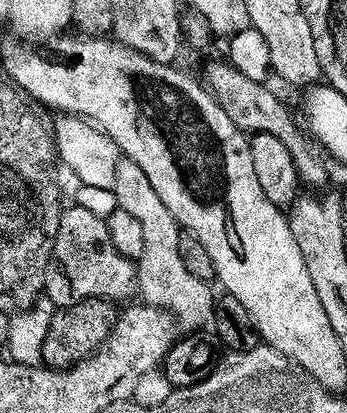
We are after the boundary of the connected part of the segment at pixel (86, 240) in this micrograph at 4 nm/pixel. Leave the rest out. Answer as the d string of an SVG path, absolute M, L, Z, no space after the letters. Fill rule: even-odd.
M73 204L71 208L65 208L60 214L58 235L52 244L52 262L46 274L46 295L56 307L73 305L91 297L101 297L113 303L127 302L129 300L127 297L131 293L135 294L138 289L137 266L130 259L118 255L118 249L110 240L108 222L105 218L86 211L81 205Z

